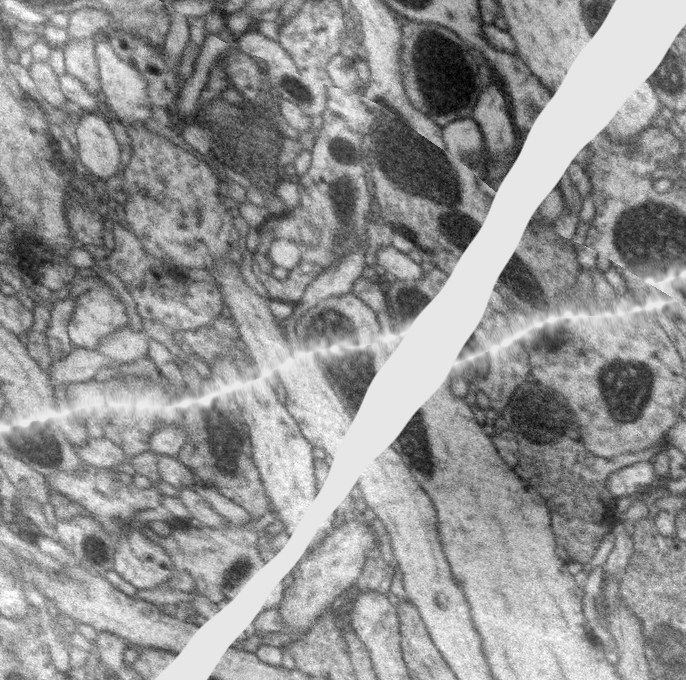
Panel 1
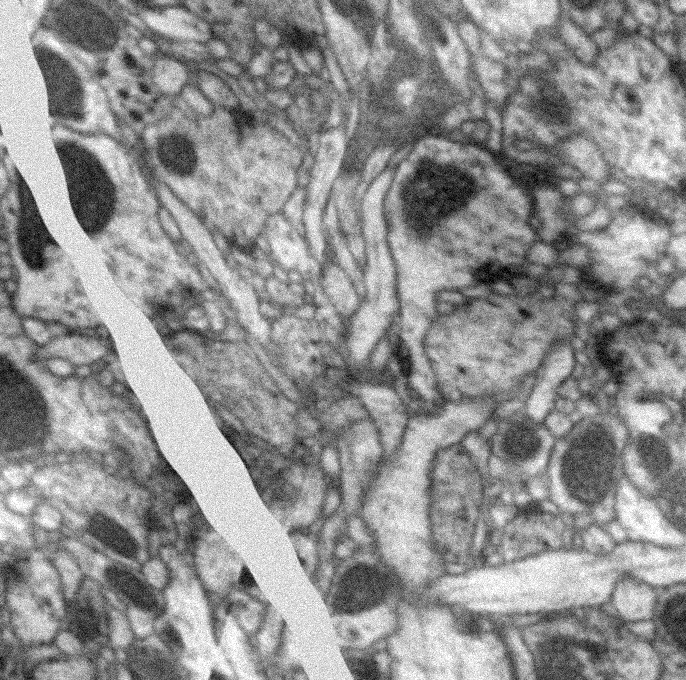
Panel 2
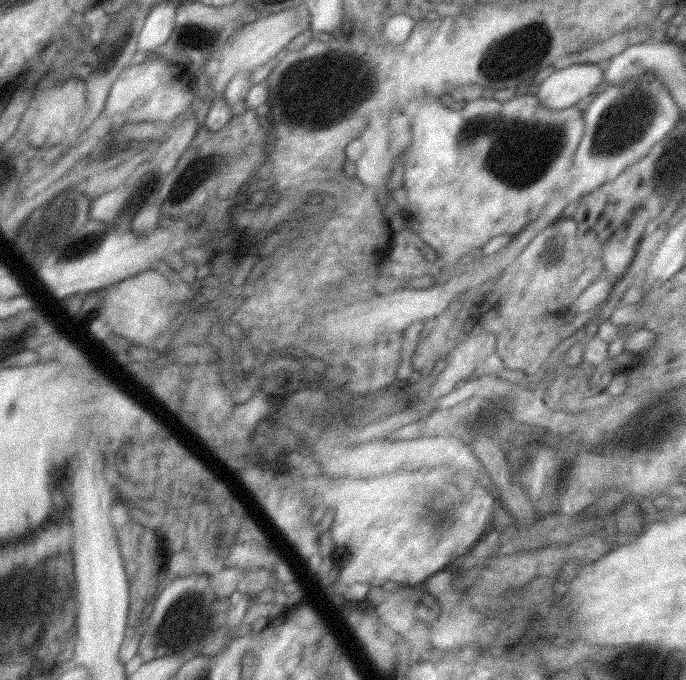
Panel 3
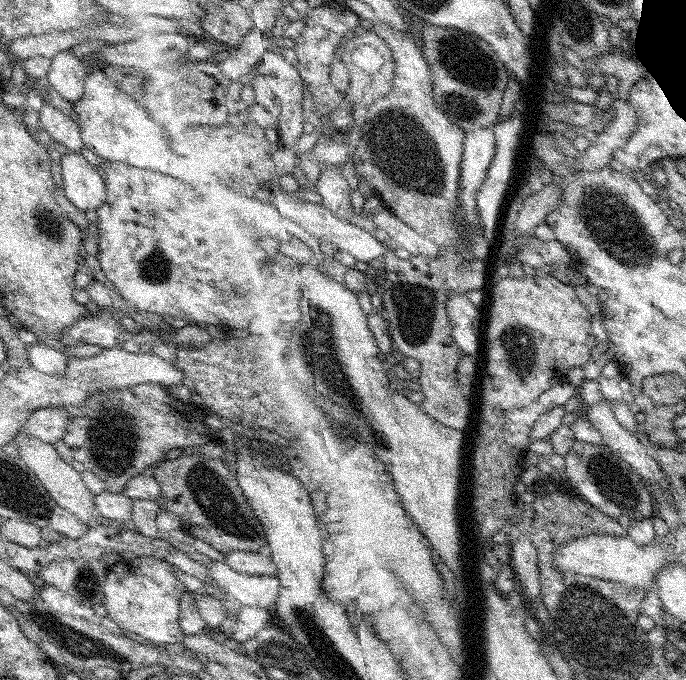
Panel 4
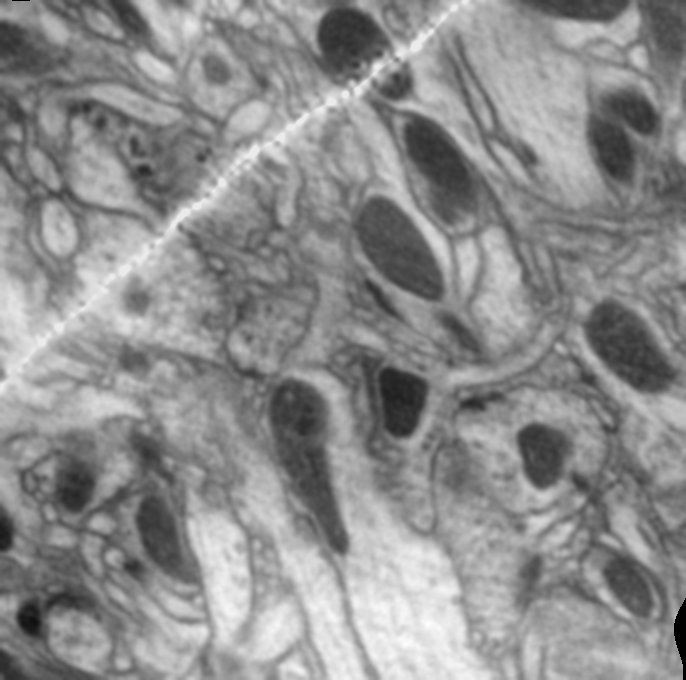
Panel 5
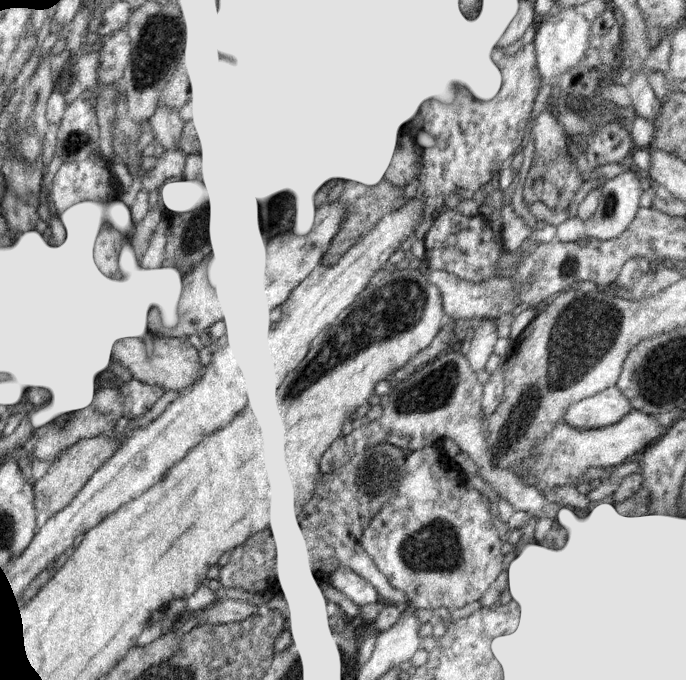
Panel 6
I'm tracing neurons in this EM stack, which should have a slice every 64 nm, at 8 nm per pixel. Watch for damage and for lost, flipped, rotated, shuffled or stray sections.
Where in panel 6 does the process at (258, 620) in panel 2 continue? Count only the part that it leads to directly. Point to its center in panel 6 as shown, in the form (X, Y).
(135, 397)

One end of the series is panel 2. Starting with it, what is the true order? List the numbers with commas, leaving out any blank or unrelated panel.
2, 3, 4, 5, 6, 1

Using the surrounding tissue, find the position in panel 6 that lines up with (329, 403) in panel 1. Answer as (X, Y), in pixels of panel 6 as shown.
(328, 312)

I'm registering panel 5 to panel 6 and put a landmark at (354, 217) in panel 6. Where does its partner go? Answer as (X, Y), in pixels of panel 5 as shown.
(196, 438)

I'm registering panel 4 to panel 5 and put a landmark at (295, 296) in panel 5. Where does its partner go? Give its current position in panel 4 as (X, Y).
(303, 218)

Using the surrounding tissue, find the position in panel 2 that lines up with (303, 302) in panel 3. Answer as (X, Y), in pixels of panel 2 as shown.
(268, 397)

